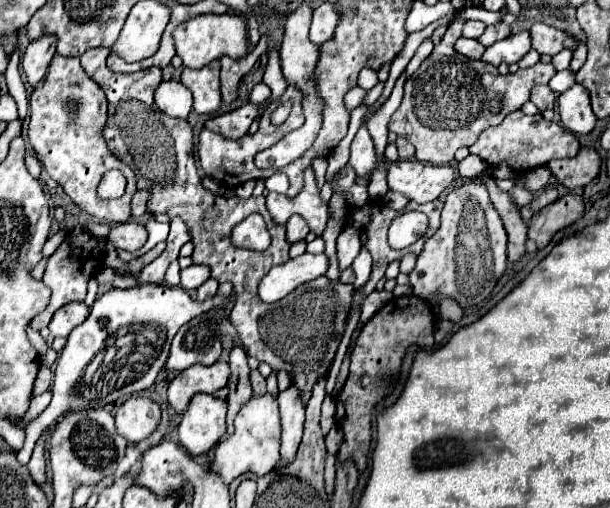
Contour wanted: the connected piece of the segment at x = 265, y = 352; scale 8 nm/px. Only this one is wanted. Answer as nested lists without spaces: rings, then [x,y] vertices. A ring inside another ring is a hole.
[[[93,49],[81,57],[85,73],[99,83],[109,101],[109,119],[105,125],[105,135],[111,135],[111,151],[125,161],[137,175],[137,187],[149,189],[151,199],[147,209],[153,215],[167,213],[171,217],[181,217],[195,245],[193,261],[211,267],[211,277],[221,281],[233,281],[235,301],[231,309],[231,323],[237,329],[247,355],[257,361],[269,363],[273,369],[285,369],[291,375],[291,383],[299,389],[303,403],[307,405],[313,385],[323,379],[333,363],[339,339],[343,337],[347,313],[353,301],[353,285],[343,285],[341,281],[329,281],[326,276],[318,277],[306,284],[307,287],[295,289],[277,305],[267,305],[257,297],[257,283],[267,275],[273,265],[287,261],[286,227],[273,227],[271,223],[271,245],[263,253],[235,247],[231,243],[231,231],[251,213],[263,215],[271,221],[265,207],[265,197],[227,197],[227,207],[219,205],[217,195],[203,189],[197,175],[193,159],[193,133],[189,123],[181,119],[171,119],[163,115],[153,101],[155,85],[161,83],[161,69],[149,67],[139,73],[113,73],[105,61],[109,49]],[[315,293],[315,303],[301,303],[303,295]]]

